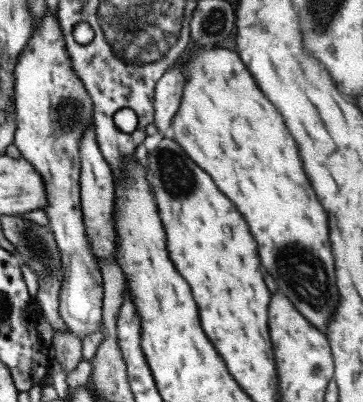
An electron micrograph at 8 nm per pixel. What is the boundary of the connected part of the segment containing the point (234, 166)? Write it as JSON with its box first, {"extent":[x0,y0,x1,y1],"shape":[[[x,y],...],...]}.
{"extent":[168,47,339,335],"shape":[[[221,47],[195,49],[187,55],[187,61],[181,63],[185,73],[183,95],[179,111],[171,120],[168,136],[176,140],[186,153],[189,151],[189,157],[197,163],[197,167],[209,171],[209,175],[217,179],[217,187],[225,191],[225,197],[237,207],[249,225],[249,231],[257,241],[261,267],[271,275],[277,289],[287,297],[293,308],[324,335],[339,303],[333,259],[327,241],[327,215],[305,179],[295,141],[287,133],[281,115],[261,95],[239,59],[236,53]]]}

